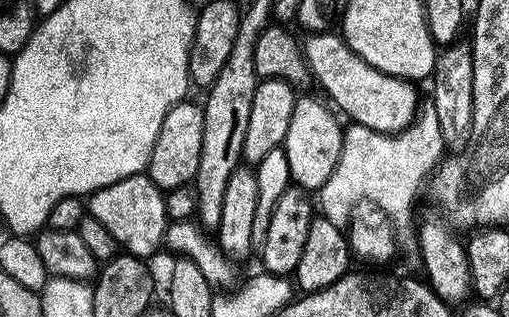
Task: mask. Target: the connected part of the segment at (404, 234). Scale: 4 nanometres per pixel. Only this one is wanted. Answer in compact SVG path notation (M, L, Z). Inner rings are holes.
M432 105L421 108L419 115L405 130L398 134L378 132L370 127L353 122L344 130L341 143L341 155L336 169L328 177L328 181L318 191L318 207L321 216L328 218L334 225L345 228L350 221L350 215L356 203L362 201L374 202L393 222L394 232L397 236L397 248L408 255L415 256L419 252L418 237L415 224L412 225L414 199L425 181L433 174L439 163L443 160L446 146L443 141L438 116Z

